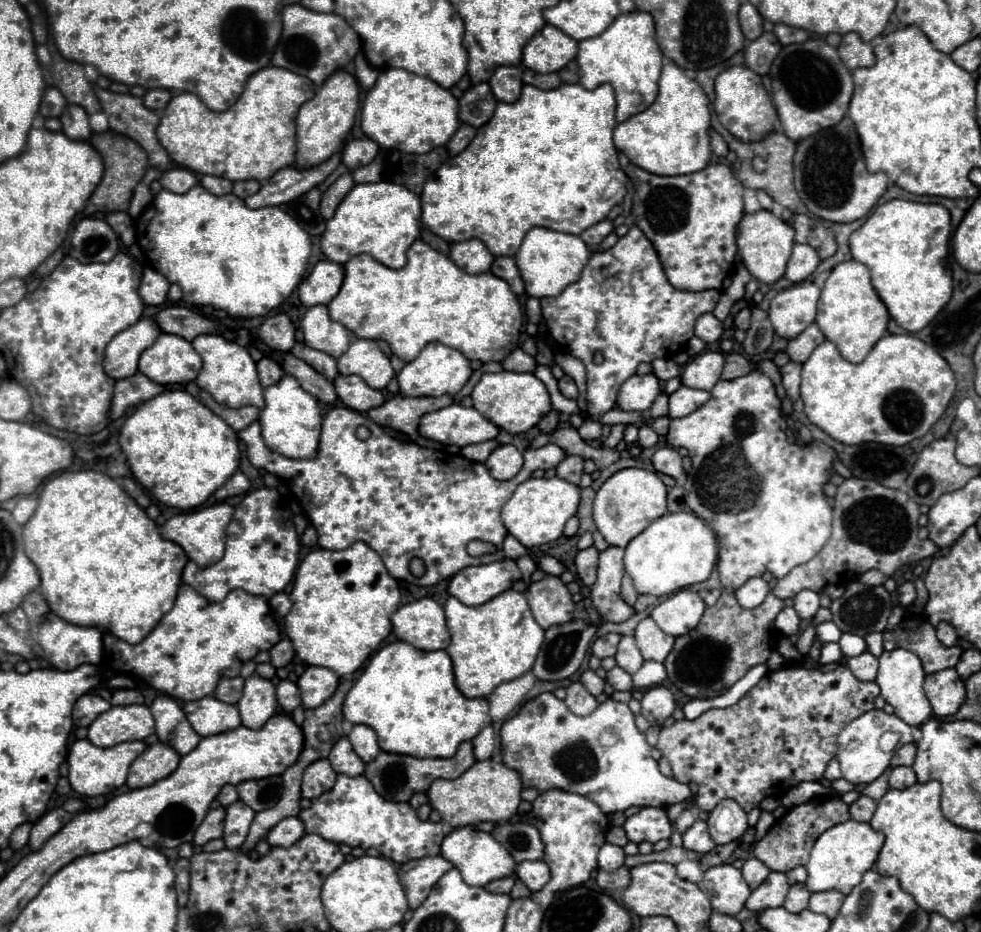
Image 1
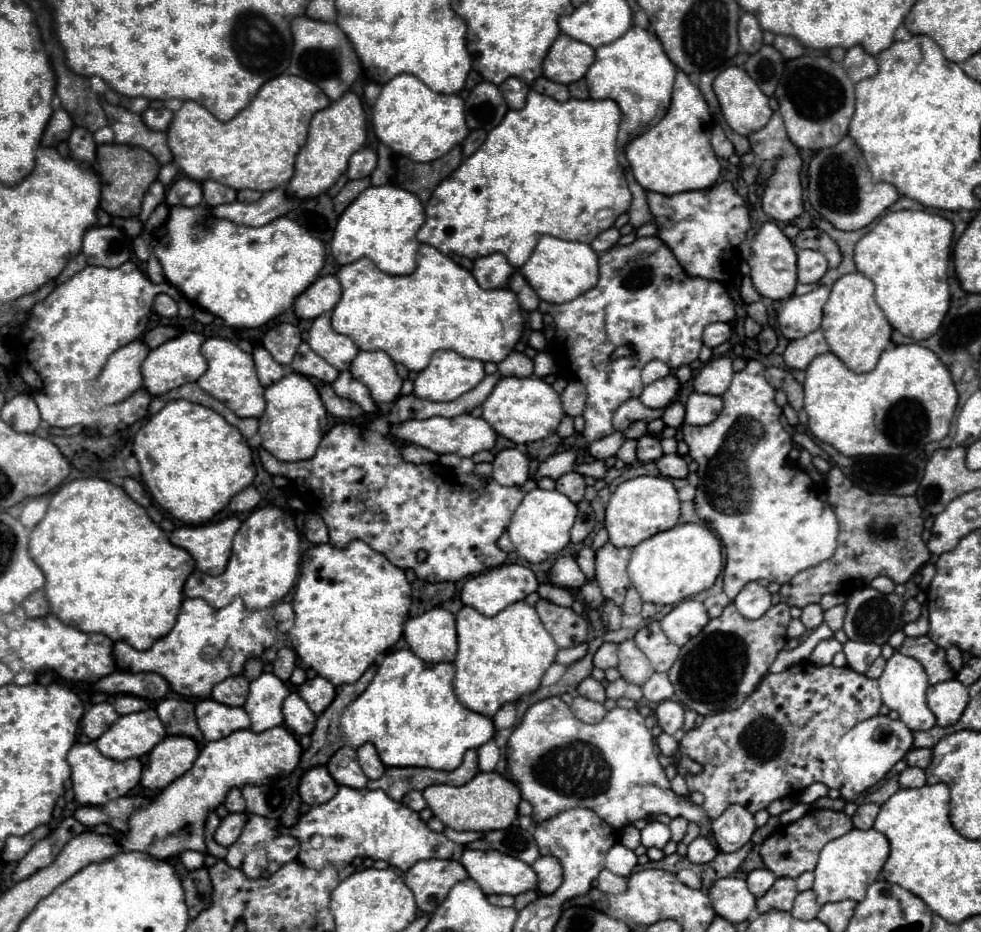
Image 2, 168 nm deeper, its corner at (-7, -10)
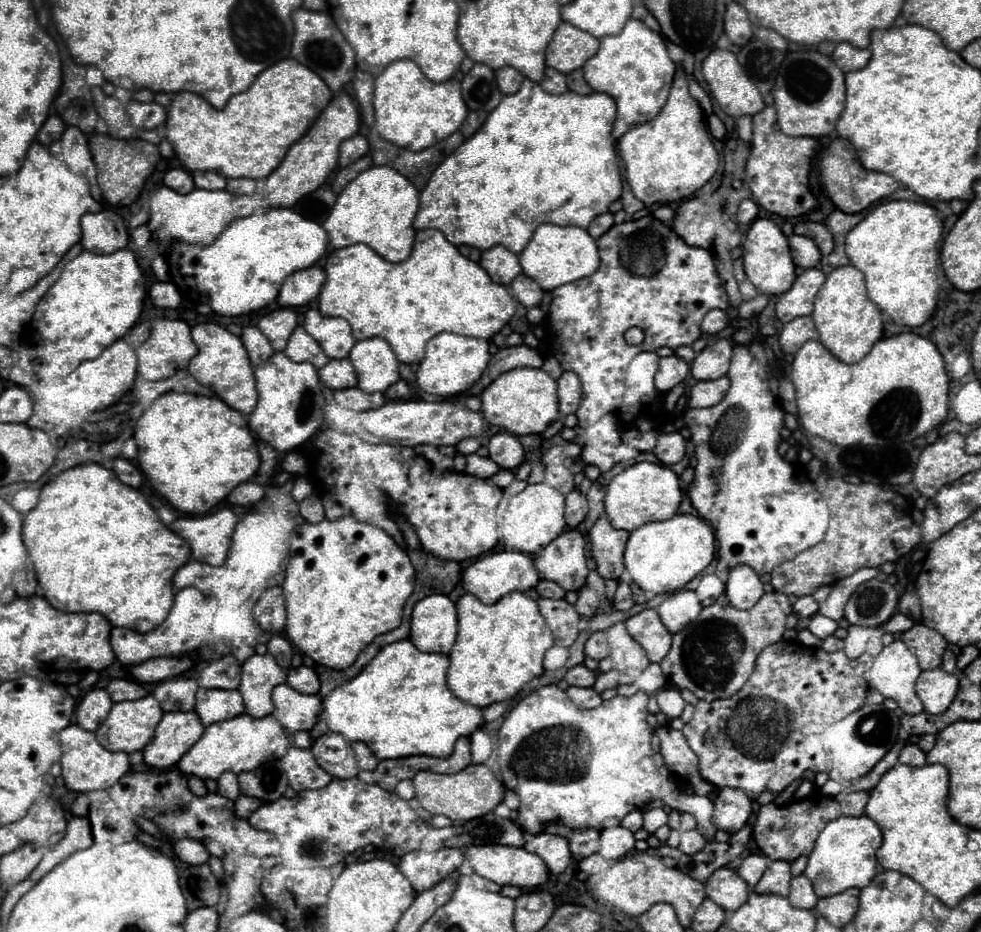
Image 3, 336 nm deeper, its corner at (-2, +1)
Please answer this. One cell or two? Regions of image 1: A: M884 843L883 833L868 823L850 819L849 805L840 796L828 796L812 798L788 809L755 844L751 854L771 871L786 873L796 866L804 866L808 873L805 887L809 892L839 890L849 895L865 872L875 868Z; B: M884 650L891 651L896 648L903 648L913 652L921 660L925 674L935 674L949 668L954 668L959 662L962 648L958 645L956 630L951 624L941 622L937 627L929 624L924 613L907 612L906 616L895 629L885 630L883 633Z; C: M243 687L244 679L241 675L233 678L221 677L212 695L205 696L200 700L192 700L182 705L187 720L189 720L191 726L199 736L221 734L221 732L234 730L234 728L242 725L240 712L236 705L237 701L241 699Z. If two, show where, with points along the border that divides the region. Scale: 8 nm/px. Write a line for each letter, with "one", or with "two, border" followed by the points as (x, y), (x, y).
A: two, border (849, 819), (832, 825), (814, 842), (805, 866)
B: two, border (936, 627), (936, 637), (945, 646), (957, 645)
C: two, border (212, 695), (226, 703), (235, 705)

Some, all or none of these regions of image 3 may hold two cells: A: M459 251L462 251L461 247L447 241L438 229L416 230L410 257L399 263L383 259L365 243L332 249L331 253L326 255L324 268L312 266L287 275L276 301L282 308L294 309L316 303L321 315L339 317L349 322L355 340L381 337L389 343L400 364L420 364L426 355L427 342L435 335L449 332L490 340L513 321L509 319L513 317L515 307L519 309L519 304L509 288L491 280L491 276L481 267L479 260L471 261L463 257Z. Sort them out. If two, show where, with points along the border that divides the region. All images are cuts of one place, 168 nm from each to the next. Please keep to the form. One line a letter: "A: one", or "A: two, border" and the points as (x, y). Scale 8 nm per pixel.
A: two, border (324, 268), (323, 273), (325, 277), (315, 302)

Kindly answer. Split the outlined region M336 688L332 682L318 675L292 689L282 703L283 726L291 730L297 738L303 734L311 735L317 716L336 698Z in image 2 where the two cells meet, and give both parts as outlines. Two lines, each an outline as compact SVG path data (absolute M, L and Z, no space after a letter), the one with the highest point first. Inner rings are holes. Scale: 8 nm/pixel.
M318 675L312 680L307 679L303 684L295 688L295 690L317 717L322 714L322 712L332 704L333 699L336 698L336 688L332 682Z
M295 689L282 703L282 714L284 715L284 724L288 730L291 730L295 737L299 738L303 734L311 735L316 723L316 714L308 708L300 694Z

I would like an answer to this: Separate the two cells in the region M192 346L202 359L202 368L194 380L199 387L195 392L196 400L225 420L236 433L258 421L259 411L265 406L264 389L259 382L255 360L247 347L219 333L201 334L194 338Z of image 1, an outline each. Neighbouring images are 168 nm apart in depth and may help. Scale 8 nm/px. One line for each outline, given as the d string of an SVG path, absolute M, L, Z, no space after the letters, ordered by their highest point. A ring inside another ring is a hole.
M219 333L201 334L194 338L192 346L202 359L202 368L194 380L199 388L209 392L213 399L228 408L250 405L263 409L264 389L259 382L255 360L251 358L247 347L234 340L228 340Z
M197 388L195 398L204 406L207 406L215 415L225 420L225 423L229 424L229 427L233 428L233 430L236 430L236 433L240 432L240 430L245 430L253 422L258 421L260 408L256 406L248 405L241 408L228 408L223 404L219 404L209 392L201 388Z

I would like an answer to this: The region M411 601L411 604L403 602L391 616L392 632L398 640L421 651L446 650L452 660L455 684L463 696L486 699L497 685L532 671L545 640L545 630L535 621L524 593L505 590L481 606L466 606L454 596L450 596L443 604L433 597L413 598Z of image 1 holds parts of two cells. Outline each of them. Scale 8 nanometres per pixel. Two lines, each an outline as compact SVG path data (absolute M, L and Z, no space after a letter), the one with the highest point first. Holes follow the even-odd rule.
M505 590L481 606L466 606L450 596L443 607L451 635L446 652L452 660L455 684L463 696L486 699L497 685L532 671L545 630L535 621L524 593Z
M433 597L419 600L413 598L411 601L411 604L403 602L391 616L392 632L398 640L411 644L421 651L446 650L451 643L451 635L447 629L443 604Z

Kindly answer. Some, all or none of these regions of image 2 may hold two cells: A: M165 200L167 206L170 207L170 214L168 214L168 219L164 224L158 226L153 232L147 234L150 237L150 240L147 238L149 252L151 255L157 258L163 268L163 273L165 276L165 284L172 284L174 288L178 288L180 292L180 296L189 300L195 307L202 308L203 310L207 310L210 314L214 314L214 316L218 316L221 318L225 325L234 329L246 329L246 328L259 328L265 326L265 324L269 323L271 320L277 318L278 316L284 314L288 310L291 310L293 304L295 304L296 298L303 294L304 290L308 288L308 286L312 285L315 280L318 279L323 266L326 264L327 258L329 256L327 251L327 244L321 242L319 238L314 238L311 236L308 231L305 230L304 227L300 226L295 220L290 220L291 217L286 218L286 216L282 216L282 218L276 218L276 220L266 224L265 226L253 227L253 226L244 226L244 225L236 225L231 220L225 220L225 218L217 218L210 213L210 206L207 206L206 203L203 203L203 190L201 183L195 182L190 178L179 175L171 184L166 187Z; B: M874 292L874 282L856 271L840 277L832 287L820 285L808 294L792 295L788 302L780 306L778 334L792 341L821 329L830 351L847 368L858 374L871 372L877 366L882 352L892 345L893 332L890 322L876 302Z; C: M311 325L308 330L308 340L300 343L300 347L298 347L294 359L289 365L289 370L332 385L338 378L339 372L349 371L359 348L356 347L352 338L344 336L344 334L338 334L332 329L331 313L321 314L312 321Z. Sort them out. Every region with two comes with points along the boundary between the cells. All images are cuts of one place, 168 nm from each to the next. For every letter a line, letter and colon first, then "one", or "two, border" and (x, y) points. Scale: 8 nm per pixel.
A: two, border (202, 203), (192, 206), (172, 205), (170, 207)
B: two, border (831, 287), (829, 296), (822, 308), (821, 328)
C: two, border (307, 342), (315, 353), (323, 357), (339, 371)

